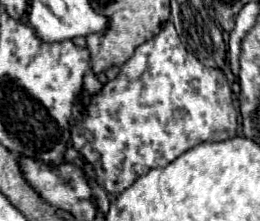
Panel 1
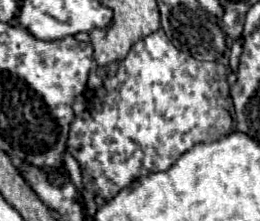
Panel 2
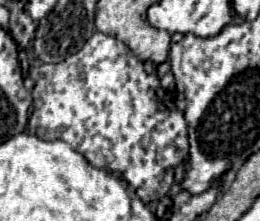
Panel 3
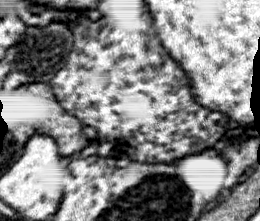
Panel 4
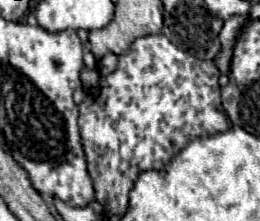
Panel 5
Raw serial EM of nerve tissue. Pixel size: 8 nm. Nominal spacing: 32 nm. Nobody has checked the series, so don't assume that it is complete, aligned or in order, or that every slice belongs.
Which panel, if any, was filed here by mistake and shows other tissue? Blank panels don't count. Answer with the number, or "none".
none

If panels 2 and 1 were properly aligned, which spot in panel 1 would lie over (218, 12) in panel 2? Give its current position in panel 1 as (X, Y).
(215, 10)

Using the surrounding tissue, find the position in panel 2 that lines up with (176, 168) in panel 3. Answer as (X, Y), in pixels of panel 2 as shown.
(79, 167)

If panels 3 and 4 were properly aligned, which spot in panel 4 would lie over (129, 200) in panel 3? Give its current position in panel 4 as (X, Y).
(220, 103)

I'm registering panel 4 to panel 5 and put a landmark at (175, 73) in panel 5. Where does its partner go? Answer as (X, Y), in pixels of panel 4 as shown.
(88, 71)

